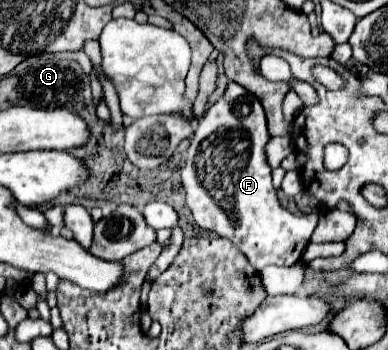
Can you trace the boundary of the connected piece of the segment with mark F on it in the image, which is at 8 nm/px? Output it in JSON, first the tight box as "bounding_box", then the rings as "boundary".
{"bounding_box":[180,82,320,272],"boundary":[[[228,82],[226,92],[198,120],[198,128],[182,158],[184,164],[180,166],[182,186],[186,190],[186,206],[190,208],[194,222],[200,228],[214,230],[218,236],[232,240],[258,272],[268,264],[294,266],[302,258],[302,252],[308,246],[308,240],[320,218],[316,210],[298,218],[280,206],[276,190],[272,186],[272,168],[264,154],[264,146],[268,144],[268,140],[270,134],[266,128],[266,114],[260,100],[240,84]]]}

